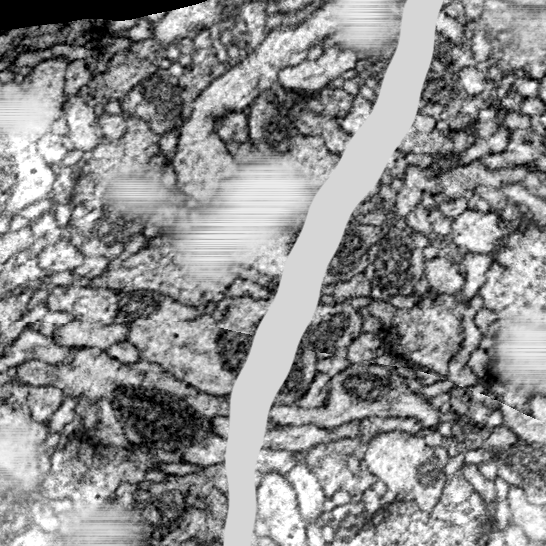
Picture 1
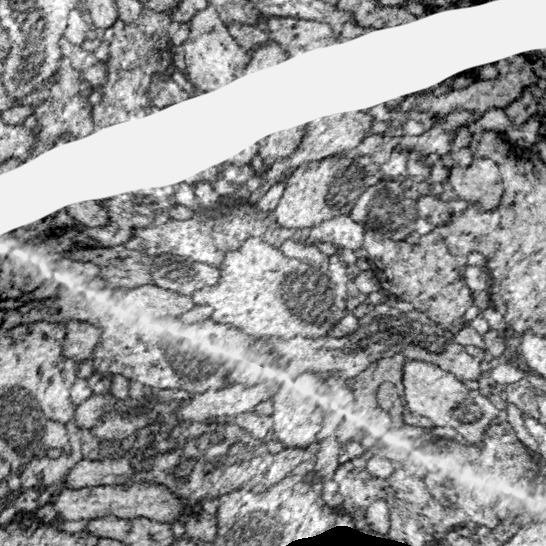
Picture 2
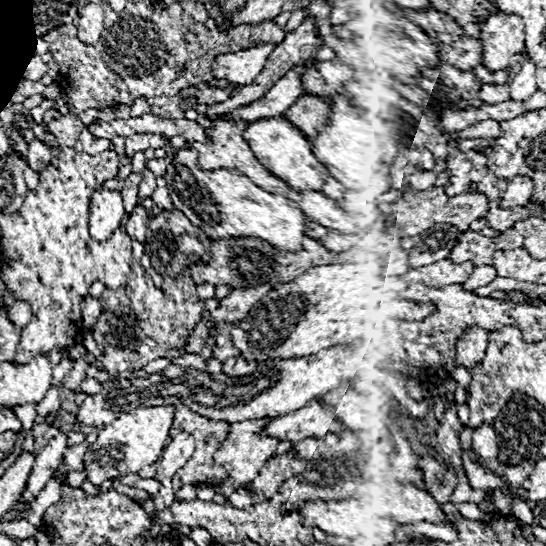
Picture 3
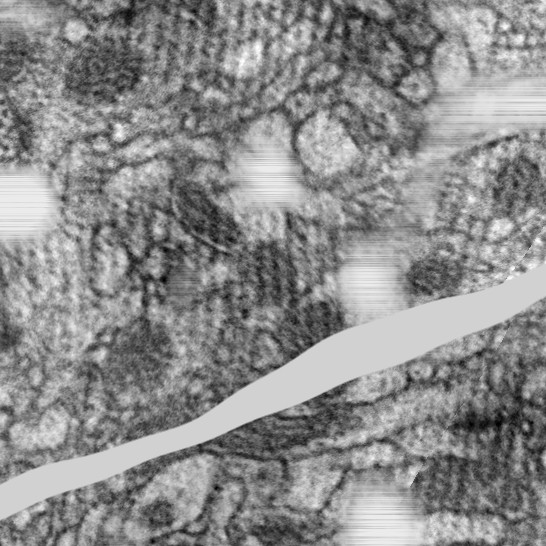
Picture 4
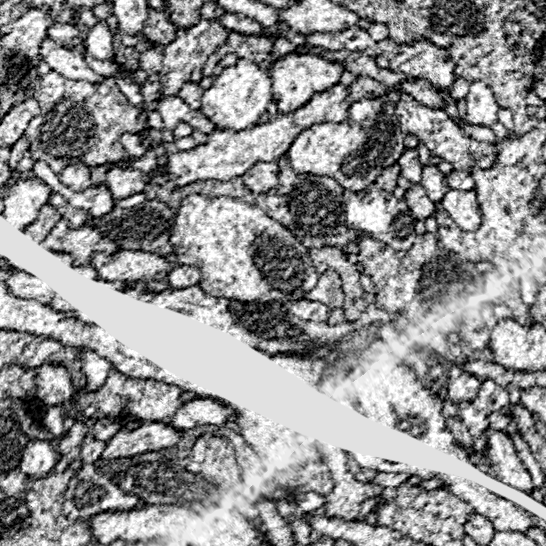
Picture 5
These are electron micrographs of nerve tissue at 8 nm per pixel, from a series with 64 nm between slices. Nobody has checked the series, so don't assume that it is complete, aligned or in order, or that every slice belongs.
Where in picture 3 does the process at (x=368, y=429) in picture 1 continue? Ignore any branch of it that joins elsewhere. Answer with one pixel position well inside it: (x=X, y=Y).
(x=210, y=436)

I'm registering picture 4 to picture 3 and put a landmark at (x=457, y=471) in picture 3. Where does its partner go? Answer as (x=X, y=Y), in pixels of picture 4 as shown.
(x=526, y=491)

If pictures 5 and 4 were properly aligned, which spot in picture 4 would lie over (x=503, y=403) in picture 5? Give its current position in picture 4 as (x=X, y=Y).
(x=69, y=502)

